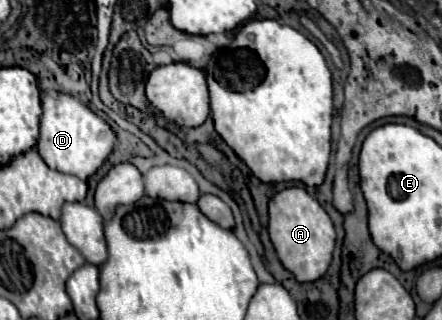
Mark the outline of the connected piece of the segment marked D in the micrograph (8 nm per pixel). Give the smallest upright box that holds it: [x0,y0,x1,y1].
[37,93,115,179]

